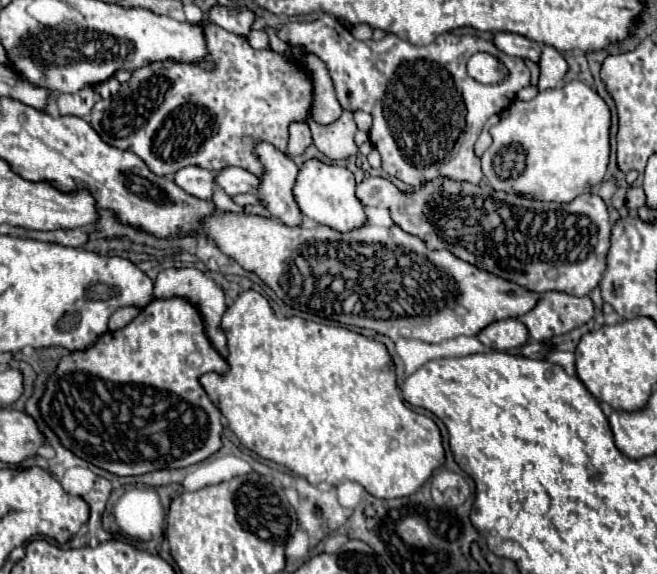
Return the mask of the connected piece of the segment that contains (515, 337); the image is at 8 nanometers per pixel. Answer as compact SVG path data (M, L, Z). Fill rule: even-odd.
M505 319L505 321L495 321L489 327L485 327L477 339L485 345L485 349L497 349L497 351L509 351L509 349L519 349L529 341L529 331L521 321L517 319Z

